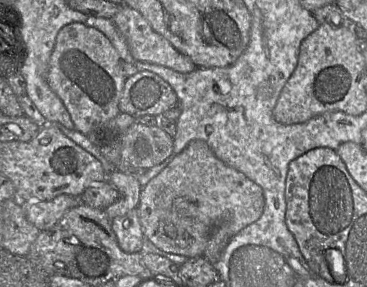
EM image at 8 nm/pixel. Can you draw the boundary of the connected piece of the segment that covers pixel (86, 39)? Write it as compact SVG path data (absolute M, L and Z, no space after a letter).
M80 22L67 24L59 31L47 82L66 107L74 130L88 135L97 125L116 117L126 79L117 50L101 31Z

